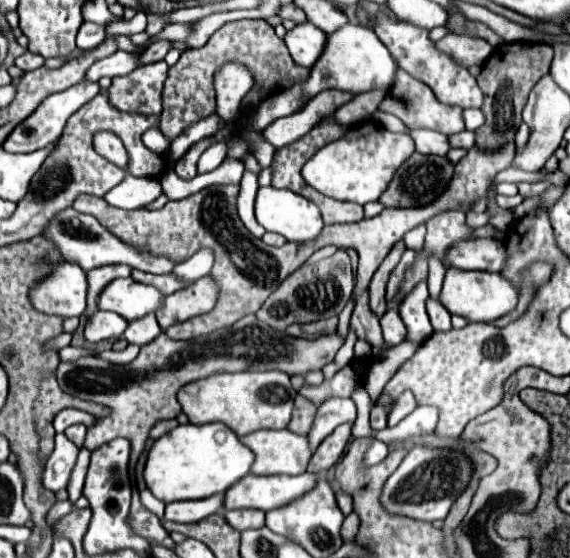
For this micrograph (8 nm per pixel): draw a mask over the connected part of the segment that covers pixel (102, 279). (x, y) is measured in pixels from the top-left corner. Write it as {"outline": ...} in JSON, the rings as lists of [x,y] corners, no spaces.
{"outline":[[[110,264],[106,268],[96,268],[88,272],[88,284],[90,284],[90,292],[88,292],[88,308],[84,312],[86,318],[92,318],[98,312],[98,298],[102,294],[102,290],[116,278],[128,278],[132,272],[132,268],[126,268],[124,264]]]}

